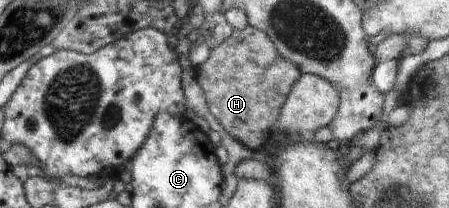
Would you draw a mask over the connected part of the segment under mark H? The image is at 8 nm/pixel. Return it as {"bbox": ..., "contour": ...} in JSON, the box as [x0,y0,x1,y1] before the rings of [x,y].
{"bbox":[193,25,301,151],"contour":[[[249,25],[242,30],[234,29],[220,45],[211,48],[208,59],[193,72],[219,125],[253,151],[265,145],[289,91],[301,75],[298,67],[277,51],[264,31]]]}

